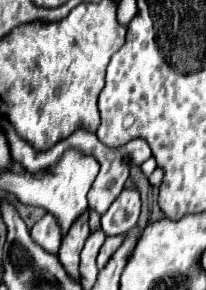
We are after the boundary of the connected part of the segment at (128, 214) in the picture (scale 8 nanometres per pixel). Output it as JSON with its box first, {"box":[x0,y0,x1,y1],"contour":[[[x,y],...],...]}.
{"box":[101,190,141,236],"contour":[[[123,190],[101,218],[101,230],[105,232],[105,236],[127,234],[131,228],[135,228],[139,218],[139,208],[141,208],[139,192]]]}

